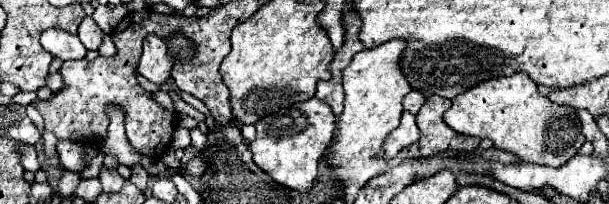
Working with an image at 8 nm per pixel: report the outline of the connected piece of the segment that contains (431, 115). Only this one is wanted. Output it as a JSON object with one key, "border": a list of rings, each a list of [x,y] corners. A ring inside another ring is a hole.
{"border":[[[432,95],[426,99],[422,105],[422,111],[416,115],[416,125],[420,129],[420,155],[430,157],[434,153],[452,149],[452,151],[474,151],[480,145],[478,137],[464,137],[458,135],[454,129],[450,129],[444,121],[442,115],[450,107],[450,99]]]}

